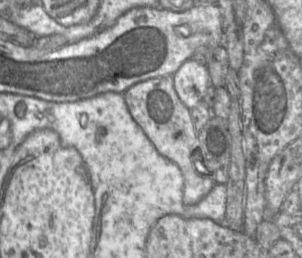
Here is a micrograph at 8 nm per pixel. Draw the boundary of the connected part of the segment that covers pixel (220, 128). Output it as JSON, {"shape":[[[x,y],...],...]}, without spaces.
{"shape":[[[212,115],[209,121],[198,132],[200,152],[203,166],[209,172],[216,184],[227,185],[231,163],[231,135],[229,133],[228,120]]]}

